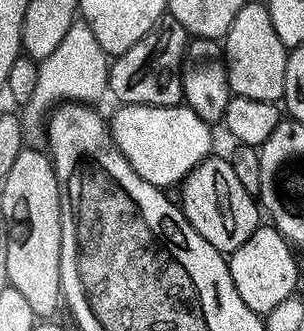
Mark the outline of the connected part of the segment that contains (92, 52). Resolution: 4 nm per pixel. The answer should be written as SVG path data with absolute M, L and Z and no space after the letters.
M74 23L70 30L60 40L60 45L46 58L40 61L36 91L32 91L32 99L28 103L28 110L34 117L47 112L51 107L64 102L98 103L108 93L110 67L108 55L103 51L96 37L85 23Z

